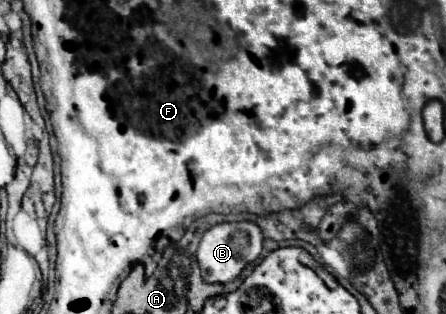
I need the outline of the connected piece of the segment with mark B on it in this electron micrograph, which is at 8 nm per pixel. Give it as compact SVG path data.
M222 222L210 228L198 246L196 258L200 264L200 274L206 284L228 284L240 276L240 272L254 262L262 252L262 230L252 222Z

